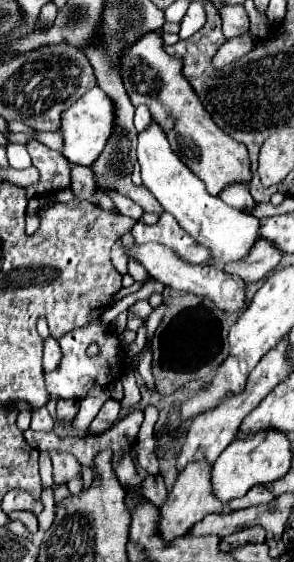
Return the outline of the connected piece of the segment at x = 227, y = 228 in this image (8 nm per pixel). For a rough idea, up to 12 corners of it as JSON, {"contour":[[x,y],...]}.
{"contour":[[157,123],[139,135],[143,185],[215,265],[239,261],[259,219],[209,195]]}

